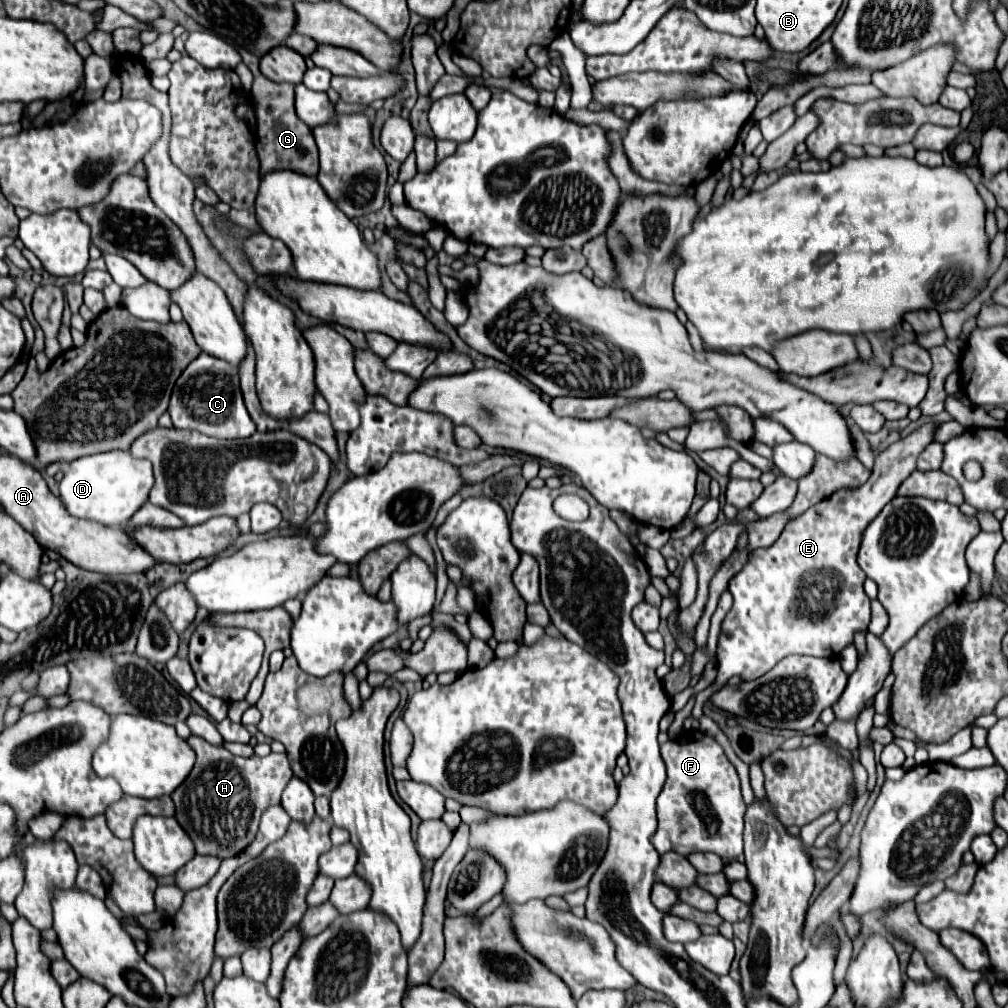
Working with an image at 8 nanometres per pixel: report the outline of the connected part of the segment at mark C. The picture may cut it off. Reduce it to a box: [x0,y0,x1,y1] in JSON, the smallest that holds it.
[168,354,256,438]

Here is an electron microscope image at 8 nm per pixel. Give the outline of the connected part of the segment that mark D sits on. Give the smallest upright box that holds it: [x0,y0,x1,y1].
[58,452,154,526]

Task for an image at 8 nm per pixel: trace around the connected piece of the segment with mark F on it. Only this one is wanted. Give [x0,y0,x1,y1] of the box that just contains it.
[652,730,746,862]

